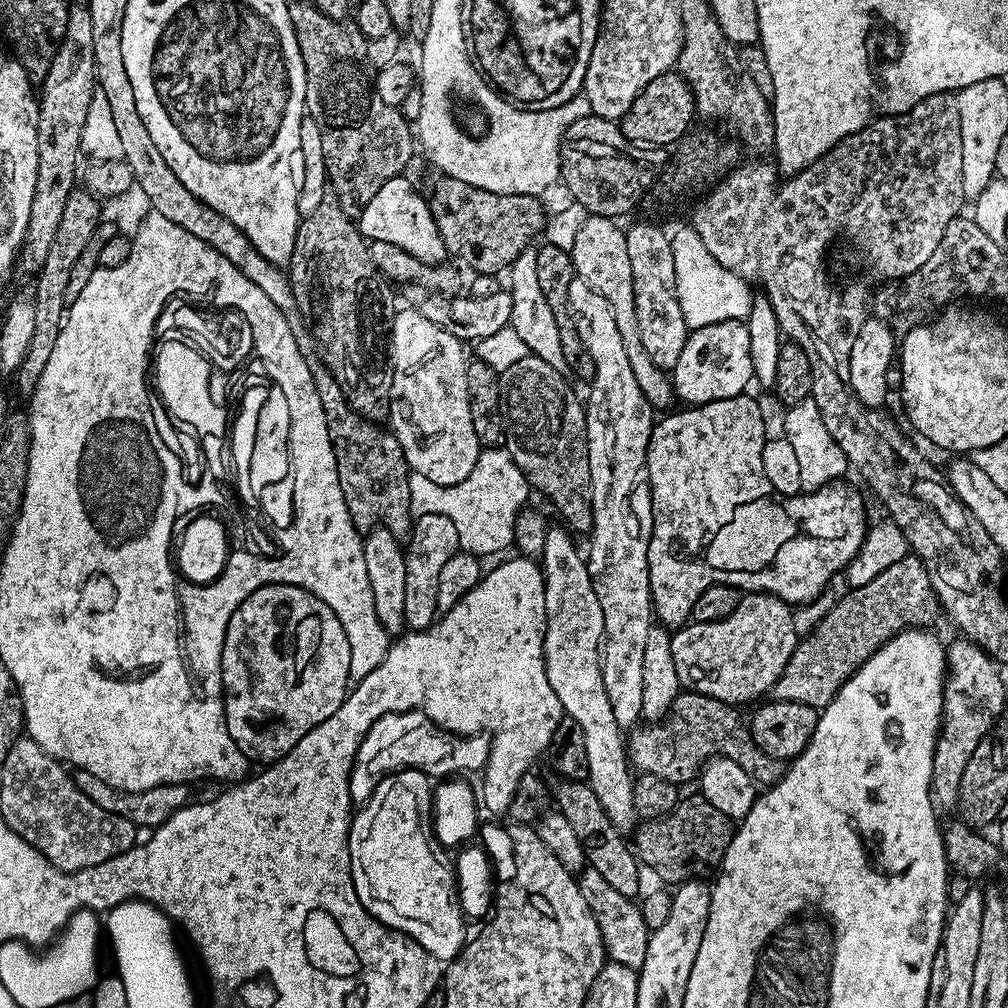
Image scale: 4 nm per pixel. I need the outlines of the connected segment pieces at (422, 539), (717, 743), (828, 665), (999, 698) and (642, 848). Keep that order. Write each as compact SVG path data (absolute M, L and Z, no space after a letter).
M422 514L415 517L406 544L406 610L404 623L409 629L423 630L438 619L438 574L455 552L461 551L458 530L446 514Z
M681 690L663 720L636 730L641 732L631 733L631 763L640 772L658 774L658 778L666 778L666 782L683 786L691 780L693 783L699 777L701 768L713 756L725 756L730 758L730 762L738 762L738 766L742 766L742 770L746 770L746 774L750 774L757 785L771 786L778 783L786 771L785 761L770 758L770 754L758 750L758 742L754 742L751 727L745 717L743 720L736 712L739 711L726 702L706 694Z
M914 554L906 555L902 558L902 562L894 562L894 566L890 566L887 570L882 570L882 574L878 574L878 578L866 582L866 586L853 588L845 591L845 593L845 596L841 595L839 599L837 599L835 606L826 614L826 618L822 618L822 622L815 624L805 636L799 637L794 654L790 654L790 662L786 662L786 670L782 670L782 674L774 682L774 686L770 693L771 699L785 700L786 702L802 702L806 706L810 706L817 710L824 709L834 698L834 694L838 694L840 687L842 687L842 685L844 685L844 683L847 682L849 678L851 678L858 669L860 669L861 666L863 666L863 664L865 664L865 662L867 662L868 659L883 646L885 642L893 640L898 633L909 628L920 628L921 626L931 625L928 623L935 618L936 612L938 614L937 594L932 589L930 578L927 577L926 566L924 566L923 562Z
M959 639L952 645L949 643L946 648L944 714L934 750L932 803L941 813L957 811L966 762L970 762L970 754L978 750L978 742L985 739L1005 715L1004 680L1000 677L1001 669L997 662L971 640Z
M693 794L685 798L677 799L676 805L672 812L659 818L648 818L643 821L644 824L640 829L637 827L636 840L634 839L634 851L643 867L648 868L660 880L665 880L665 885L679 886L686 880L691 880L697 875L696 860L700 864L719 865L724 859L724 852L728 848L728 843L732 841L732 833L734 831L733 821L729 820L726 814L722 814L722 810L714 810L714 806L710 806L710 802L706 802L706 798L699 794Z

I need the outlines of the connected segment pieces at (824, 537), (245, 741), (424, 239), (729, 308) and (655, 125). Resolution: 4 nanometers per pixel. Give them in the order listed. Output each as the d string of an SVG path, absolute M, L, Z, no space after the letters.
M741 394L741 395L738 395L738 396L735 396L735 397L734 397L734 398L726 398L726 399L725 399L725 400L715 400L715 401L714 401L714 402L710 402L710 403L709 403L709 404L697 404L697 405L695 405L695 406L688 406L688 407L685 407L685 408L684 408L684 409L683 409L683 410L684 410L684 411L685 411L685 412L672 412L672 411L669 411L669 412L668 412L668 413L667 413L667 414L664 414L664 415L668 415L668 414L669 414L669 416L664 416L664 417L662 417L662 418L661 418L661 420L660 420L660 417L659 417L659 419L657 419L657 420L656 420L656 421L655 421L655 423L653 423L653 426L652 426L652 433L651 433L651 434L650 434L650 442L649 442L649 443L648 443L648 463L647 463L647 465L646 465L646 484L647 484L647 480L648 480L648 488L649 488L649 489L648 489L648 488L647 488L647 491L648 491L648 492L649 492L649 493L650 493L650 495L651 495L651 498L652 498L652 537L651 537L651 538L650 538L650 546L649 546L649 547L648 547L648 573L649 573L649 574L650 574L650 594L651 594L651 595L652 595L652 610L653 610L653 613L654 613L654 616L655 616L655 619L656 619L656 620L657 620L657 621L659 621L659 623L660 623L660 624L661 624L661 625L664 625L664 626L667 626L667 627L668 627L668 628L669 628L669 629L672 629L672 630L676 630L676 629L679 629L679 628L680 628L680 627L681 627L681 626L683 626L683 625L685 625L685 624L687 624L687 623L689 623L689 620L690 620L690 617L691 617L691 614L692 614L692 611L693 611L693 610L694 610L694 602L698 602L698 594L702 594L702 590L706 590L706 589L707 589L707 588L709 588L709 587L710 587L710 586L714 586L714 585L715 585L715 584L730 584L730 585L734 585L734 586L735 586L735 587L736 587L736 588L739 588L739 589L740 589L740 590L741 590L741 591L744 591L744 592L766 592L766 593L770 593L770 594L771 594L771 595L772 595L772 596L776 596L776 597L778 597L778 598L779 598L779 599L780 599L780 600L782 600L782 601L786 601L786 602L787 602L787 604L789 604L789 606L799 606L799 605L802 605L802 604L810 604L810 603L811 603L811 602L812 602L812 601L813 601L813 600L814 600L814 598L816 598L816 597L817 597L817 596L818 596L818 594L820 594L820 593L822 593L822 592L824 592L824 591L825 591L825 590L826 590L826 589L827 589L827 588L828 588L828 587L829 587L829 584L828 584L828 582L829 582L829 581L830 581L830 580L831 580L831 579L832 579L832 578L833 578L833 577L834 577L834 576L835 576L835 575L836 575L836 574L837 574L837 573L838 573L838 572L840 572L840 573L843 573L843 572L844 572L844 571L845 571L845 570L846 570L846 569L847 569L847 567L848 567L848 564L849 564L849 563L850 563L850 561L852 561L852 560L853 560L853 558L854 558L854 556L855 556L855 554L856 554L856 553L857 553L857 552L858 552L858 550L860 550L860 549L861 549L861 546L862 546L862 542L863 542L863 541L864 541L864 540L865 540L865 534L866 534L866 532L867 532L867 529L868 529L868 521L867 521L867 522L866 522L866 506L865 506L865 504L864 504L864 500L863 500L863 498L862 498L862 496L861 496L861 494L860 494L860 493L859 493L859 492L858 492L858 491L857 491L857 490L856 490L856 489L854 489L854 488L852 488L852 487L850 487L850 486L848 486L848 485L846 485L846 484L844 484L844 483L845 483L845 482L843 482L843 481L840 481L840 480L839 480L839 481L835 481L835 482L833 482L833 483L830 483L830 484L828 484L828 485L827 485L827 486L826 486L826 487L822 487L822 488L818 488L818 489L813 489L813 490L812 490L812 491L809 491L809 492L801 492L801 493L800 493L800 494L798 494L798 495L794 495L794 496L790 496L790 495L784 495L784 494L782 494L782 493L781 493L781 492L780 492L780 491L778 491L778 490L775 490L775 488L774 488L774 486L770 486L770 482L769 482L769 481L768 481L768 479L767 479L767 478L766 478L766 474L765 474L765 473L764 473L764 471L763 471L763 470L762 470L762 450L763 450L763 449L764 449L764 440L763 440L763 439L760 439L760 438L758 438L758 440L755 440L755 438L754 438L754 437L752 437L752 436L748 436L748 428L747 428L747 424L760 424L760 423L762 423L762 422L763 422L763 420L764 420L764 416L763 416L763 414L762 414L762 413L760 413L760 404L759 404L759 402L758 402L758 401L756 401L756 400L751 400L751 398L750 398L750 397L748 397L748 394Z
M269 582L266 586L255 588L254 594L244 597L244 601L237 604L236 609L228 617L226 634L220 645L220 683L222 685L222 723L228 728L229 740L236 743L236 748L249 761L264 760L275 762L288 753L314 726L326 722L330 714L342 706L346 693L350 688L350 642L346 630L342 630L342 622L334 614L331 604L327 604L321 597L310 594L307 588L299 588L291 582Z
M401 174L390 178L374 198L362 210L358 227L361 236L371 242L390 242L394 246L402 246L414 258L418 258L427 264L438 264L445 259L446 253L442 234L438 234L438 226L432 217L432 211L428 209L428 201L420 192L407 180L407 175Z
M684 226L676 233L673 231L670 239L674 250L676 300L682 306L682 318L688 323L689 329L727 320L747 321L754 295L753 289L748 289L751 288L749 281L717 262L691 226Z
M679 71L664 72L650 86L646 86L634 98L630 110L619 121L625 141L641 146L672 146L689 133L693 127L692 116L697 115L692 88Z

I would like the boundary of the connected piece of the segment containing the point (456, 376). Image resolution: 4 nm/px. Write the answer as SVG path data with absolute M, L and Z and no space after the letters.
M404 306L397 311L396 317L392 319L390 329L390 367L392 370L392 397L390 398L390 430L398 438L398 442L402 446L402 454L406 458L409 469L418 474L422 474L425 478L430 478L430 482L438 482L439 484L457 484L462 482L470 474L470 470L474 470L474 466L478 462L482 445L478 434L474 434L474 422L470 422L470 398L468 397L468 383L466 382L466 374L468 373L469 361L464 360L465 345L458 338L454 338L454 334L450 334L446 330L442 330L442 326L434 326L434 322L430 322L430 318L422 318L422 314L418 314L415 308Z

